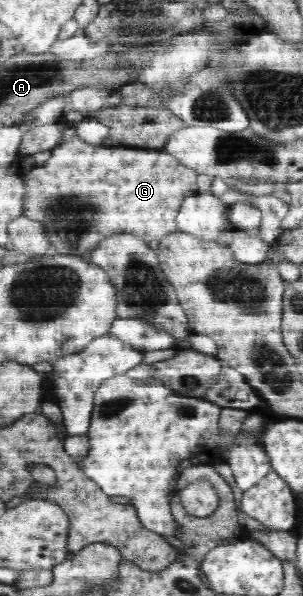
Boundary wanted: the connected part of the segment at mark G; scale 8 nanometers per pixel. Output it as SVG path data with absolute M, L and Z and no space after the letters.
M63 121L65 128L62 130L60 143L51 150L51 158L49 158L43 165L35 166L34 169L28 170L21 175L23 181L23 197L22 197L22 213L30 218L32 221L42 223L52 245L58 253L64 253L64 255L86 255L90 253L98 243L102 243L102 239L106 235L116 235L116 233L129 234L136 236L140 241L144 241L146 244L156 239L163 239L164 236L172 231L176 231L176 213L182 205L182 201L190 195L190 193L196 193L198 191L198 183L196 183L197 170L190 169L190 167L184 167L176 157L172 157L171 153L168 153L166 149L154 150L154 149L142 149L141 147L126 147L125 145L117 146L104 146L104 145L90 145L78 138L76 134L76 124L69 121Z

